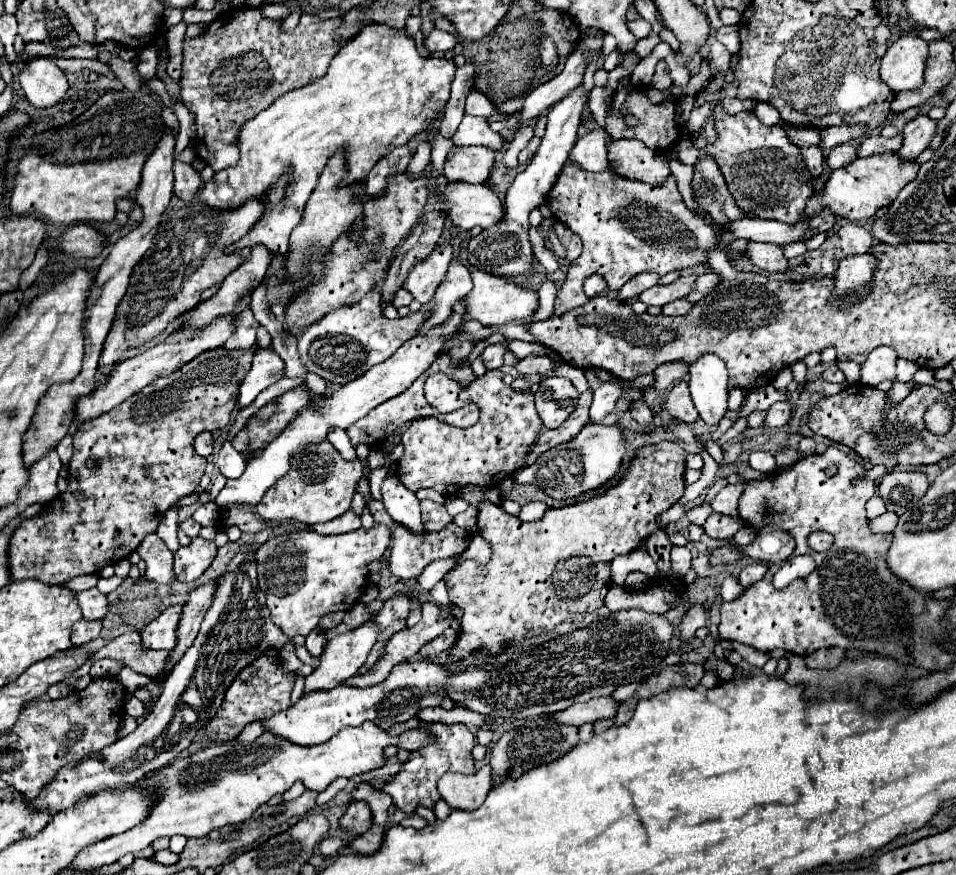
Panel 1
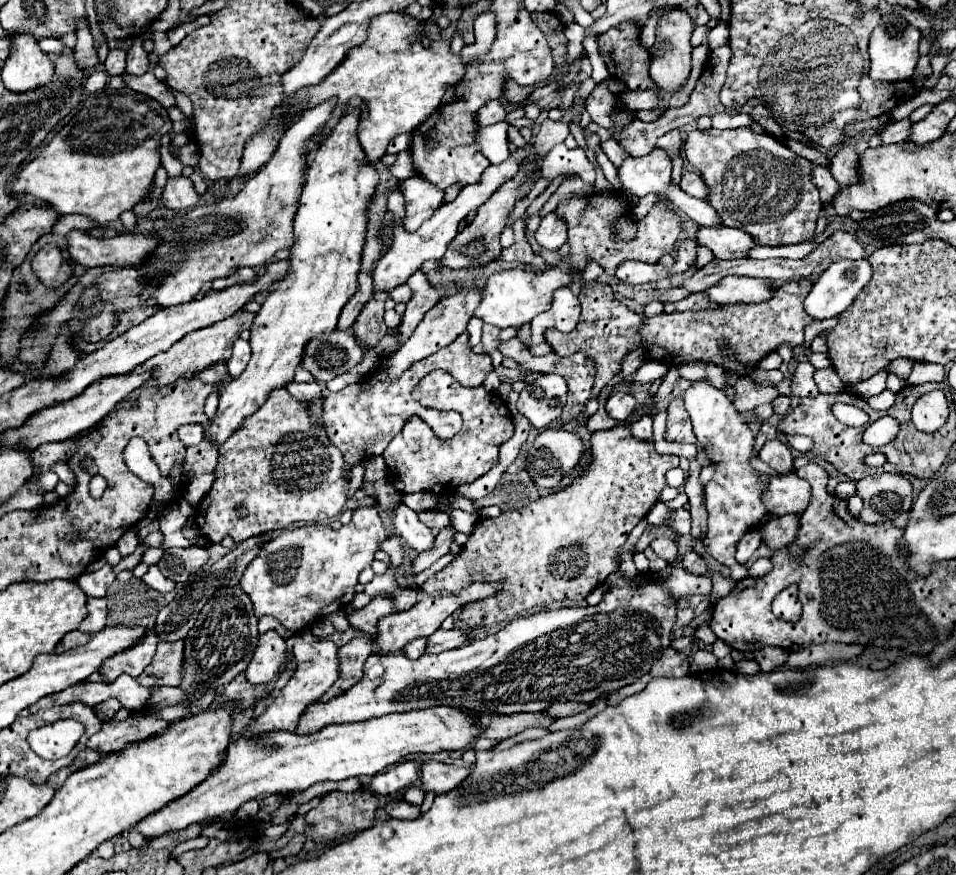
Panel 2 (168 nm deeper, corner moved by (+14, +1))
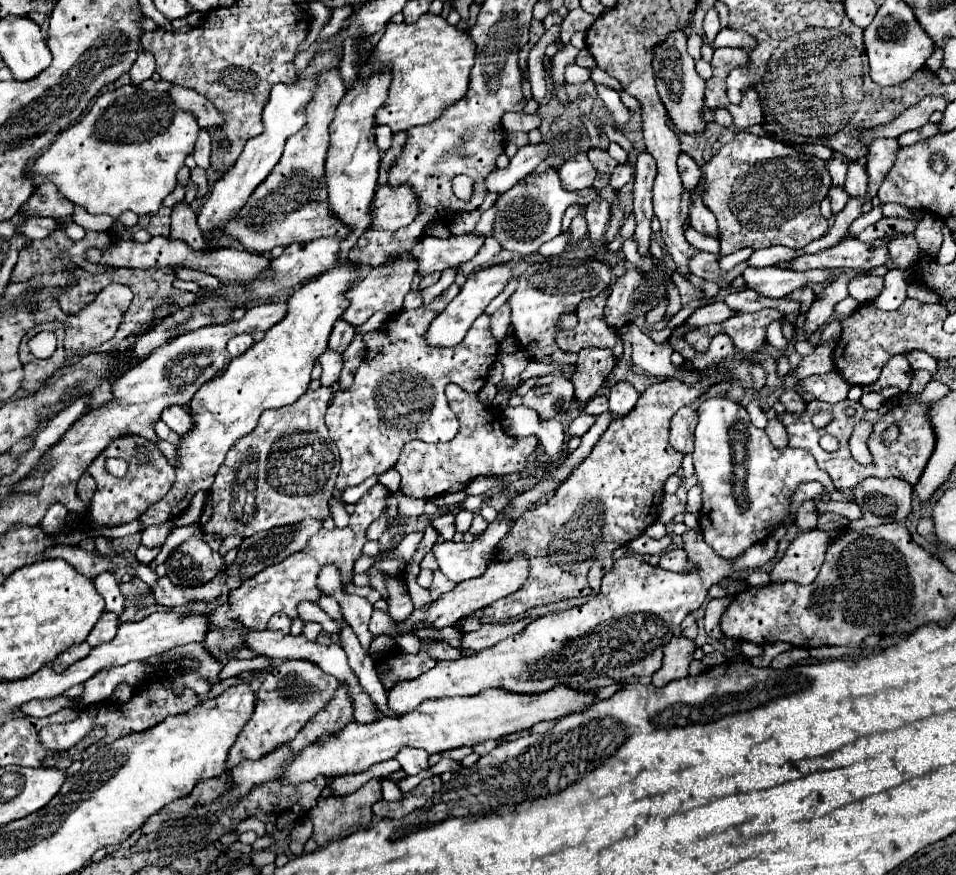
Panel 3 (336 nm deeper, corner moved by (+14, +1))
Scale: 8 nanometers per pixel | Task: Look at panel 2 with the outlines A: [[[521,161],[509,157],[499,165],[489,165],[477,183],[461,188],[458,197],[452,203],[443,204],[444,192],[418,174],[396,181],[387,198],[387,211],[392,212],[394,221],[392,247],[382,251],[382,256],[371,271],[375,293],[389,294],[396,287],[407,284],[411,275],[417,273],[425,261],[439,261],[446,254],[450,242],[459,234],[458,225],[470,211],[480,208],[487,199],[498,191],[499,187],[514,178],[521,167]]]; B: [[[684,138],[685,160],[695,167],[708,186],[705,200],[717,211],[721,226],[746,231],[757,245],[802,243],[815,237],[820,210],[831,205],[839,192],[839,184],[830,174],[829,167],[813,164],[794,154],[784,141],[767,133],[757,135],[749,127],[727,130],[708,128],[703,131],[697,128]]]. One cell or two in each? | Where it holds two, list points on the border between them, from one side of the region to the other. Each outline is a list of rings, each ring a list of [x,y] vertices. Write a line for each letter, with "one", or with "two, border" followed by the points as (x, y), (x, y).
A: two, border (394, 186), (403, 199), (403, 227), (410, 232), (416, 230), (443, 204)
B: two, border (813, 164), (810, 170), (810, 177), (818, 190), (823, 206)

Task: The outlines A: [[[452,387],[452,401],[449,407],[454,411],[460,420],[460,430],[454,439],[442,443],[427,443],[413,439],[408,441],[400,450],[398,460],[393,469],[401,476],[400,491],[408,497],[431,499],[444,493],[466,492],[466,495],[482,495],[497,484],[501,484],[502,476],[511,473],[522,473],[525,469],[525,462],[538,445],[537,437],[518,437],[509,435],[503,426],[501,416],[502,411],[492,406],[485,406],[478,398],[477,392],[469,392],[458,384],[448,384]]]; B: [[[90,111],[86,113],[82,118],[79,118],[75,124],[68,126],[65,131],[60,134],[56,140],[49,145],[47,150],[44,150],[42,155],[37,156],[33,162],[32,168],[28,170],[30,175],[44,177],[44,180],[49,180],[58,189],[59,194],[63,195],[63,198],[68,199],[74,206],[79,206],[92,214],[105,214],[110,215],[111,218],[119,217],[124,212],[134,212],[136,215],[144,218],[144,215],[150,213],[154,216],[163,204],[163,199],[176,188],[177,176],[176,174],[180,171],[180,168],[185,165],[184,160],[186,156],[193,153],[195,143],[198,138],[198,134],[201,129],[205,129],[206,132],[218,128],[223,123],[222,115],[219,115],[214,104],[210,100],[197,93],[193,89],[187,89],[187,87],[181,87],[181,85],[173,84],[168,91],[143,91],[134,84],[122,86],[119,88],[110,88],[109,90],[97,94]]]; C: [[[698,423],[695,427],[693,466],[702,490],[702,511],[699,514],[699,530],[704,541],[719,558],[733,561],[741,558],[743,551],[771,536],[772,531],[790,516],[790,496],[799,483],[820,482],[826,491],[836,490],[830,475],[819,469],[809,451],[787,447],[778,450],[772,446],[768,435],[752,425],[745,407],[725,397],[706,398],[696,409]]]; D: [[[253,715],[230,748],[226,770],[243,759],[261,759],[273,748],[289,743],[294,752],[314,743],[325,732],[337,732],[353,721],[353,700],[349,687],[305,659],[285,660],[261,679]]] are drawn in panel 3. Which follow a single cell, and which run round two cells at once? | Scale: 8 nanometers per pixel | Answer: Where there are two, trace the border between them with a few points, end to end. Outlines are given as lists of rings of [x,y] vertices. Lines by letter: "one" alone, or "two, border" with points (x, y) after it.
A: two, border (501, 476), (492, 475), (474, 478), (464, 489)
B: two, border (167, 91), (167, 95), (173, 104), (188, 111), (196, 119), (200, 127)
C: one
D: two, border (339, 683), (324, 706), (288, 742)

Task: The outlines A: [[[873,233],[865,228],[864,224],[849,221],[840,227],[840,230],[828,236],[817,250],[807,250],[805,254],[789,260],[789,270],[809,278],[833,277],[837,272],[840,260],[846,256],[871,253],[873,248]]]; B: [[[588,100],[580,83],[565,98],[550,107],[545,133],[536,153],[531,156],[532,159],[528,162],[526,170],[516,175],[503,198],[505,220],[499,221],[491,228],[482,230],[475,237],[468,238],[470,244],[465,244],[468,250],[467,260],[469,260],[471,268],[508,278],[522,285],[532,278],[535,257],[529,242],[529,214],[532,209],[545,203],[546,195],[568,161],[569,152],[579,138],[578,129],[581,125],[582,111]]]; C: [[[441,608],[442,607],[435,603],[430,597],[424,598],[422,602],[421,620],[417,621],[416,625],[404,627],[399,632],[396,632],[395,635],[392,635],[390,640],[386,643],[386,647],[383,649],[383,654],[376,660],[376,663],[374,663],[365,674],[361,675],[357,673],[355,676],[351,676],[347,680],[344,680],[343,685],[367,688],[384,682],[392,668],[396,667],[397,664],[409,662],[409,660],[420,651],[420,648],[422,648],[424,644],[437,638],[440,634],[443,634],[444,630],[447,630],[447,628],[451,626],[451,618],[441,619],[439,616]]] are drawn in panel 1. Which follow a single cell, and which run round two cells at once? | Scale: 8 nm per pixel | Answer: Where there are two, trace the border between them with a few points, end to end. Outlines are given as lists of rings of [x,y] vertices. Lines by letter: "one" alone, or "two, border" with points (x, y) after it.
A: one
B: one
C: one

